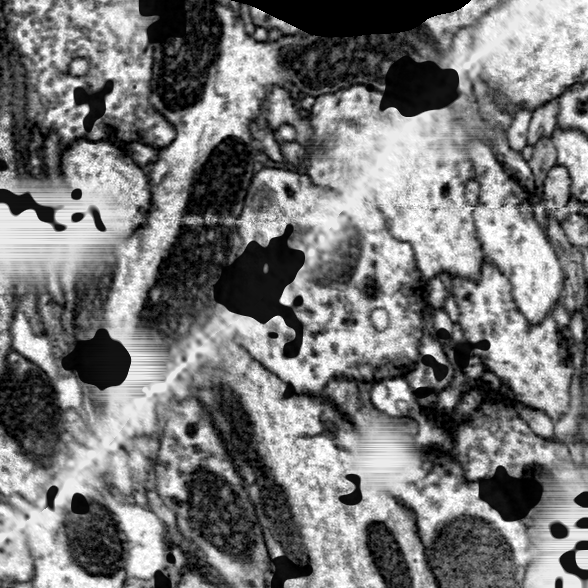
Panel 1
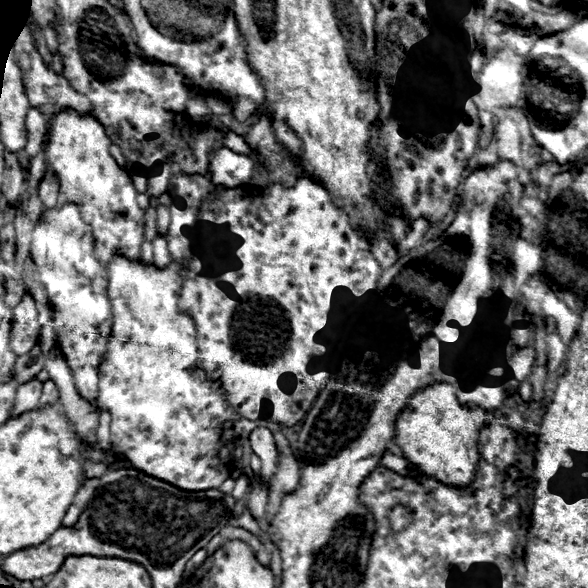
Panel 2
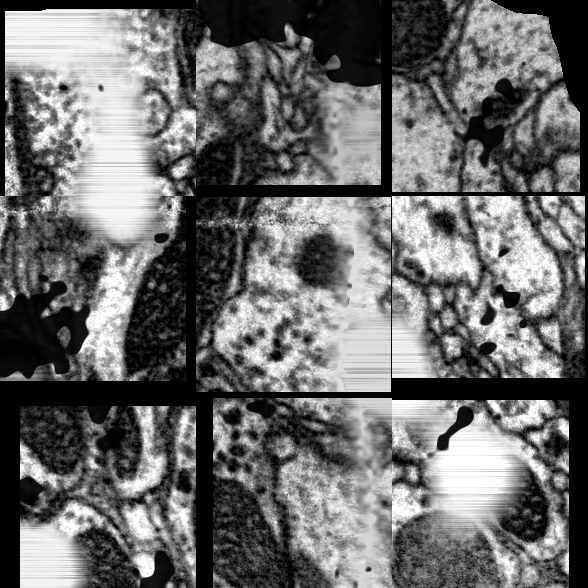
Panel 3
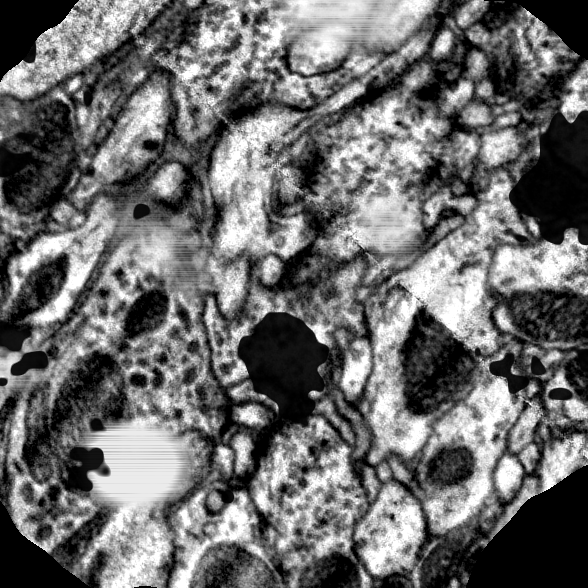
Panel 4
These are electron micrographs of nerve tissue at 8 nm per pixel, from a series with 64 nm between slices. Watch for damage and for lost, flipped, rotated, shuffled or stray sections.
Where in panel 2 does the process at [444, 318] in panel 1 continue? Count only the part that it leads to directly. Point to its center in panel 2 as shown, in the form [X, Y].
[162, 222]

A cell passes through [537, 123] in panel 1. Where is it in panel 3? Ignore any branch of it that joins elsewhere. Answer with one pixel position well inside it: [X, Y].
[523, 134]

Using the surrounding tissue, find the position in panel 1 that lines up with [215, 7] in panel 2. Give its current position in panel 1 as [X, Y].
[438, 552]

